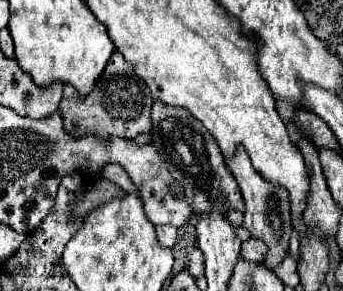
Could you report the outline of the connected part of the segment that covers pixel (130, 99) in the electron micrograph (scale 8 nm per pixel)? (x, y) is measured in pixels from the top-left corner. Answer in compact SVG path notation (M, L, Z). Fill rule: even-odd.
M116 50L96 80L92 92L82 96L74 90L74 86L64 84L64 98L60 102L60 112L64 118L64 128L70 136L82 138L86 134L100 134L100 136L120 136L120 138L134 138L138 134L146 134L152 130L152 94L146 82L134 74L132 66L124 62L124 56Z

